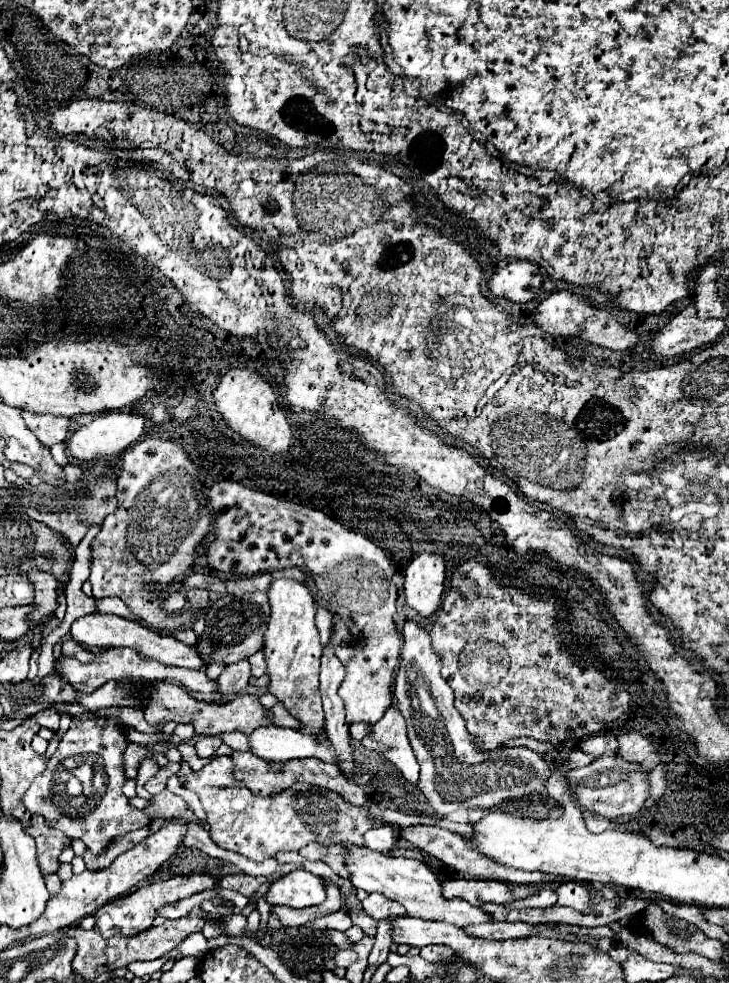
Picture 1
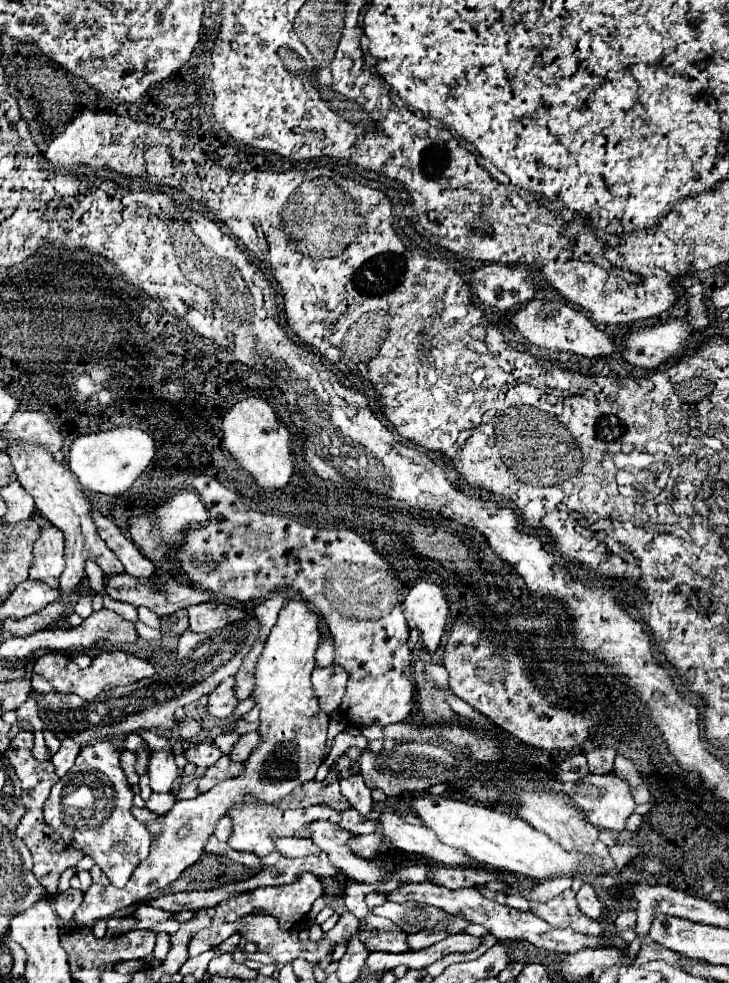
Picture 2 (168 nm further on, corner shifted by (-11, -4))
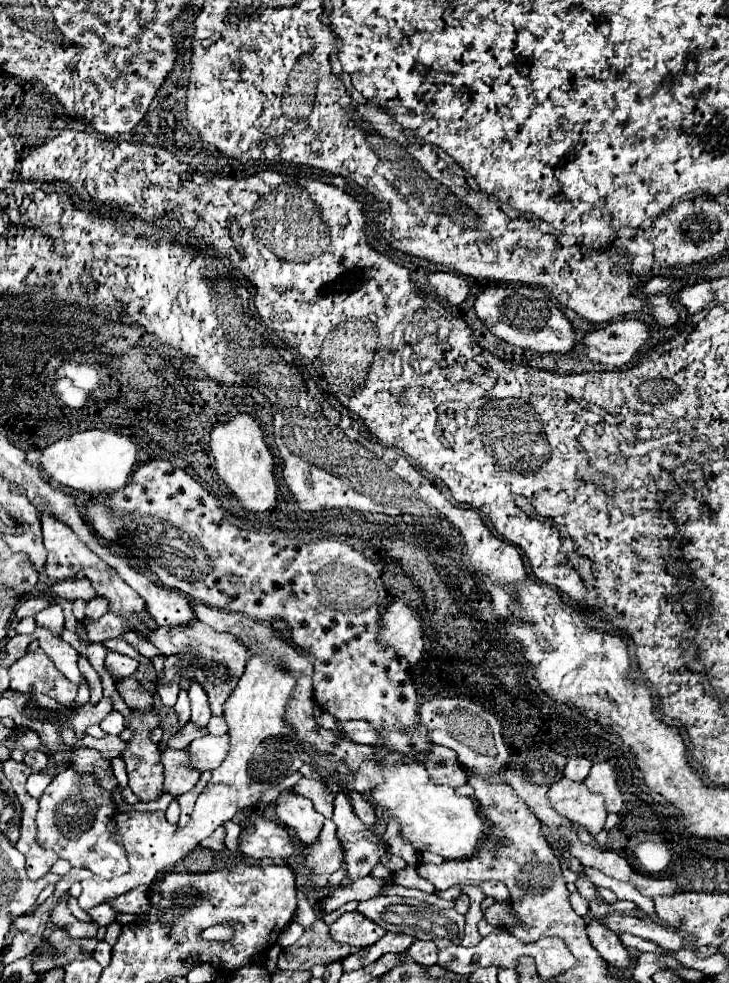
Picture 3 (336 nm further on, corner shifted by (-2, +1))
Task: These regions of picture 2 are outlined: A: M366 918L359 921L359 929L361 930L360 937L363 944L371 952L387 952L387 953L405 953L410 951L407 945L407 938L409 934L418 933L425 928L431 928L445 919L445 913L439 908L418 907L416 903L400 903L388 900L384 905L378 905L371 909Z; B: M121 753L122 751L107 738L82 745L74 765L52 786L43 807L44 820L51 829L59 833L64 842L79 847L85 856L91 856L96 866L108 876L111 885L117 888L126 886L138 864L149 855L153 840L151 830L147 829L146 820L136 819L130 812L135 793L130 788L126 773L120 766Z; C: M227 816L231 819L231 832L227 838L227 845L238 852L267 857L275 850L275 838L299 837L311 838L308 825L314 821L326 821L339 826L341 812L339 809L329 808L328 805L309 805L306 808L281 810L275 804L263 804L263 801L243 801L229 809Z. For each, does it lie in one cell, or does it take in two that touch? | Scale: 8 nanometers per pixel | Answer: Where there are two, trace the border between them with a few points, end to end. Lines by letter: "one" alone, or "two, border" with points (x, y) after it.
A: two, border (372, 912), (389, 918), (408, 934)
B: one
C: one

